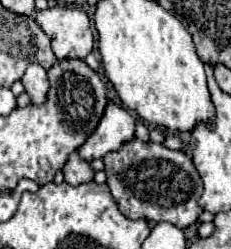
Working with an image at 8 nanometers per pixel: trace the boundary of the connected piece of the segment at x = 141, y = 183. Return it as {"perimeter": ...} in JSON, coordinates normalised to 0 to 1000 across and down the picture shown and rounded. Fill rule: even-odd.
{"perimeter":[[[541,566],[524,598],[446,631],[463,743],[524,855],[558,880],[636,880],[654,896],[723,888],[775,920],[835,904],[870,855],[853,823],[879,775],[870,711],[835,647],[792,606],[740,606],[714,582],[654,566]]]}

